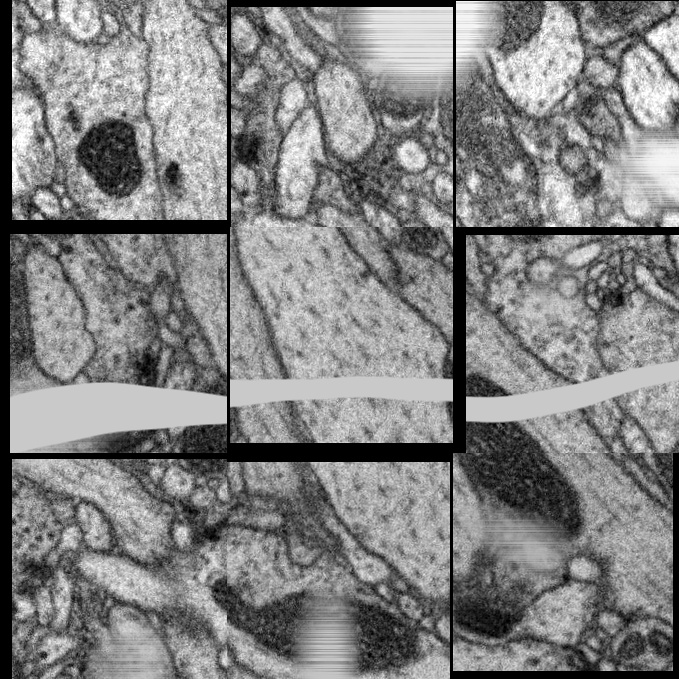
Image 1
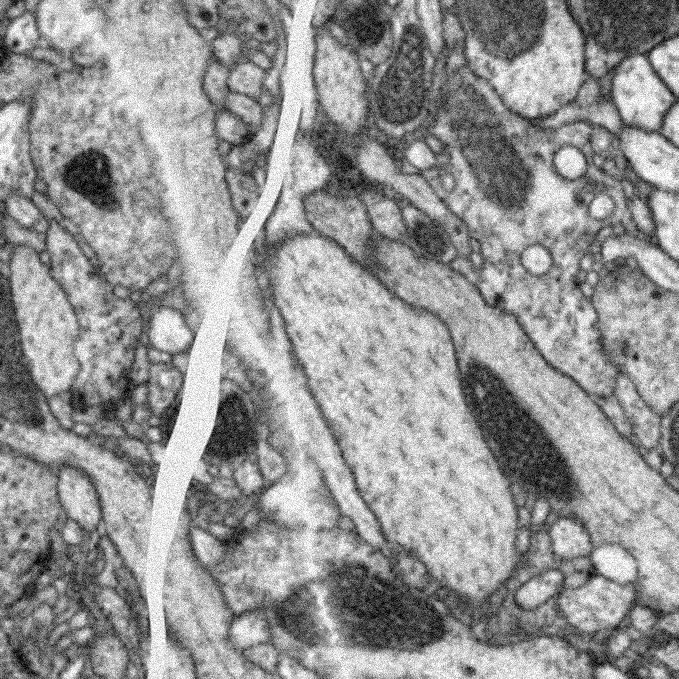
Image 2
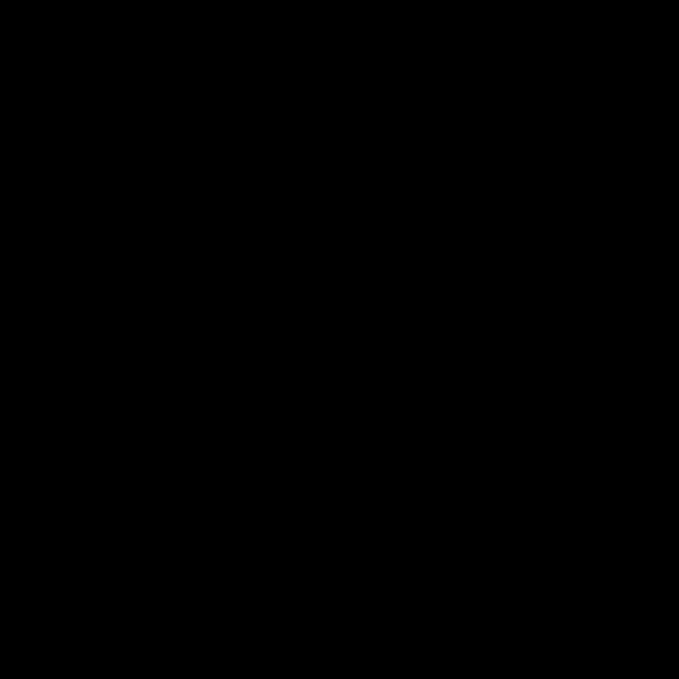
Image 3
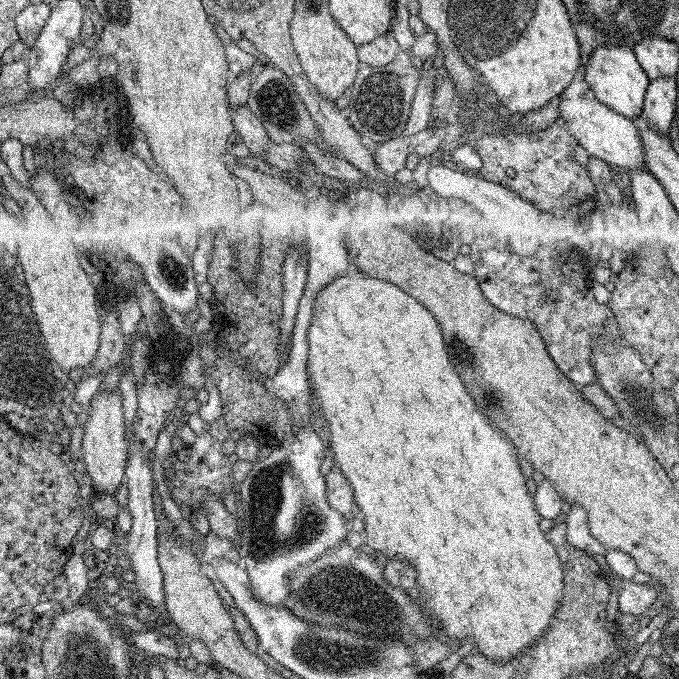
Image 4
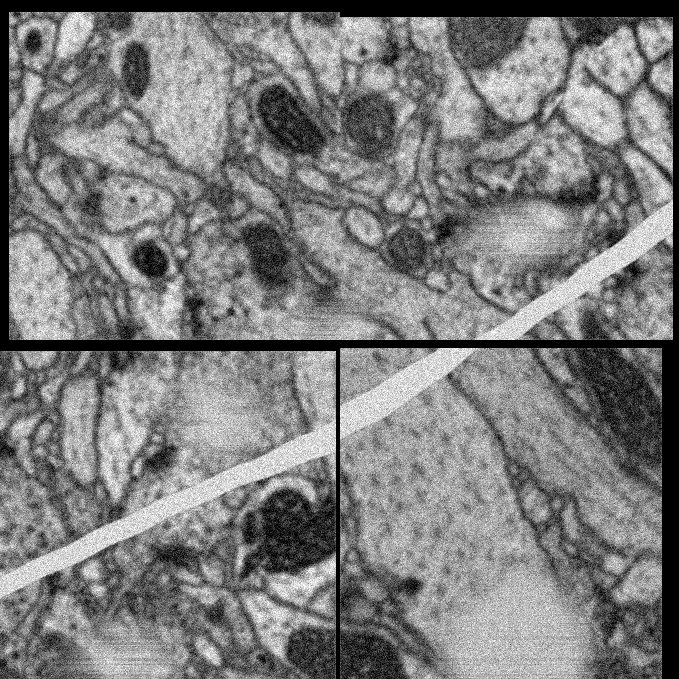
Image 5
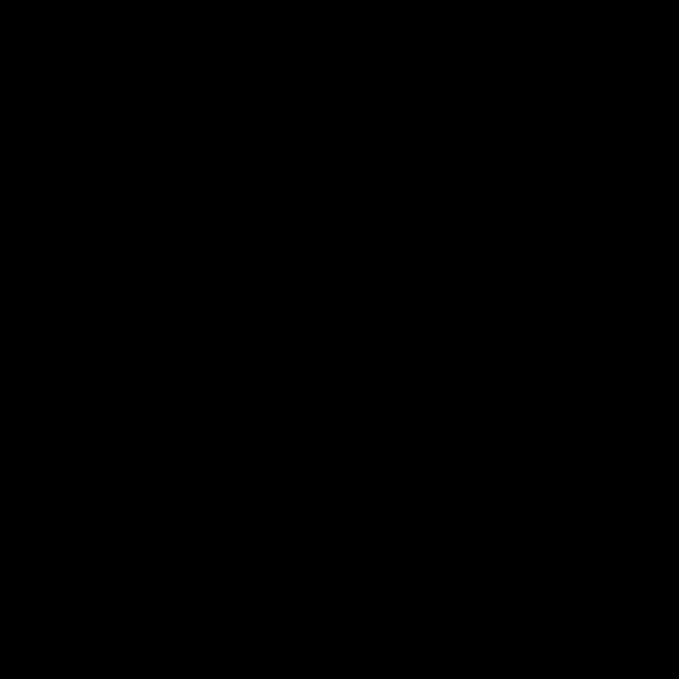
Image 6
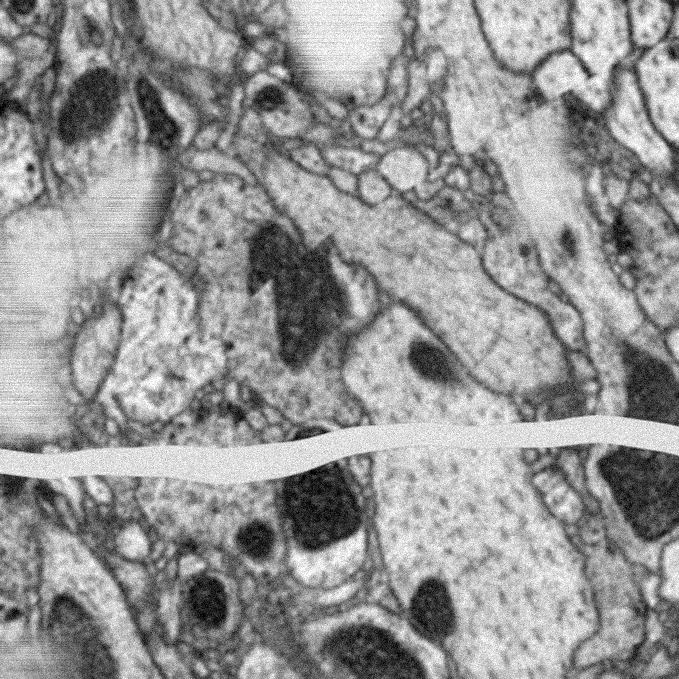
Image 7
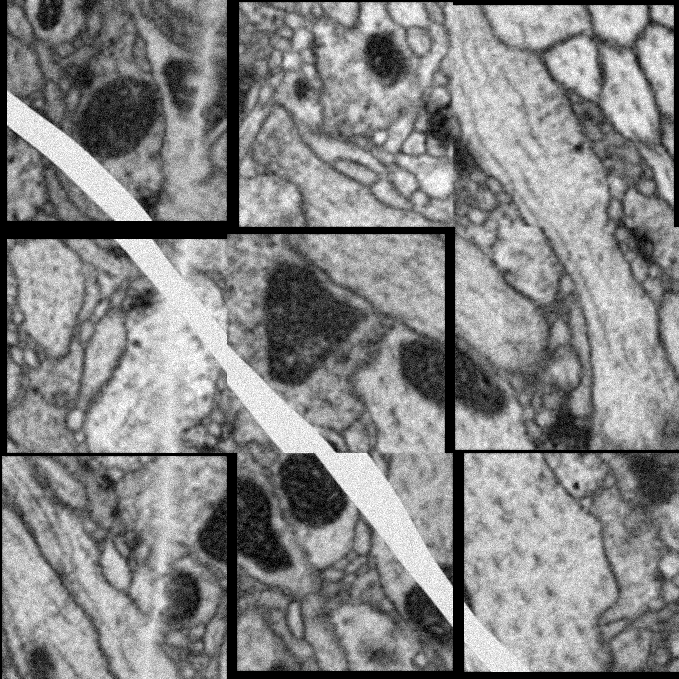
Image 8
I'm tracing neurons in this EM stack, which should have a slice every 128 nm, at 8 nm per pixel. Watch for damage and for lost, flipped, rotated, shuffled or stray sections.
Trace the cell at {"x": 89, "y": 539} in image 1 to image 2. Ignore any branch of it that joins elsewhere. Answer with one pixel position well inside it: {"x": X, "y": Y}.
{"x": 79, "y": 496}

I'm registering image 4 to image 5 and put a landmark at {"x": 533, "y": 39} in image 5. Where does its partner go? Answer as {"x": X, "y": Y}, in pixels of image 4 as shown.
{"x": 545, "y": 20}

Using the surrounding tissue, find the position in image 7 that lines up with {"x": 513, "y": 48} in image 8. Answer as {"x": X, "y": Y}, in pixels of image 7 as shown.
{"x": 498, "y": 47}

